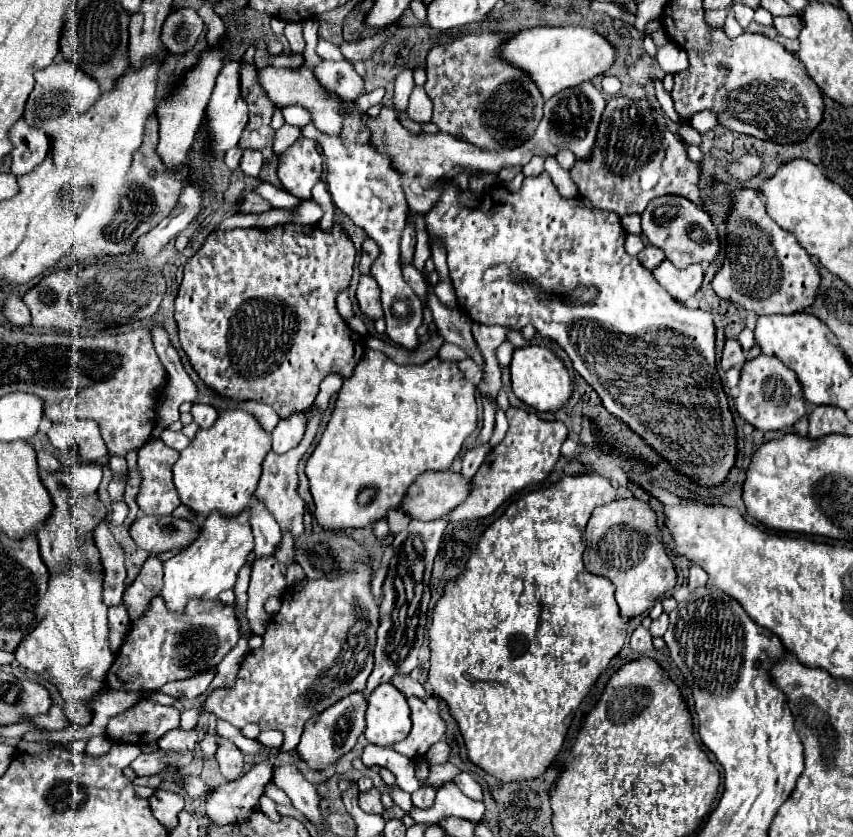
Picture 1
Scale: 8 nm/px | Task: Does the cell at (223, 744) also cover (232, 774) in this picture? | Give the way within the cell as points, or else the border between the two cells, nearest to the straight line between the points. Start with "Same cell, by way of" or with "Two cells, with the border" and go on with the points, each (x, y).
Same cell, by way of (224, 760)

